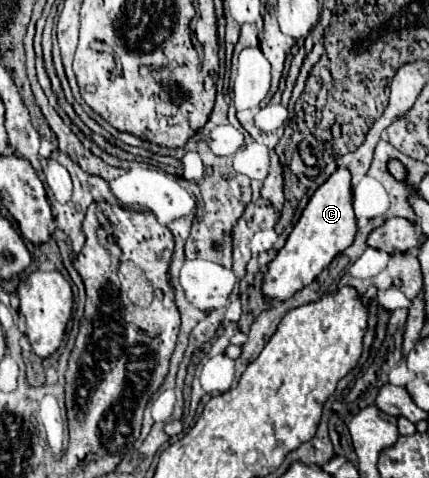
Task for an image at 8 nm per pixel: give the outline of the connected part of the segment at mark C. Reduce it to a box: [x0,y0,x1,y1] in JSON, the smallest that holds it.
[264,167,356,301]

